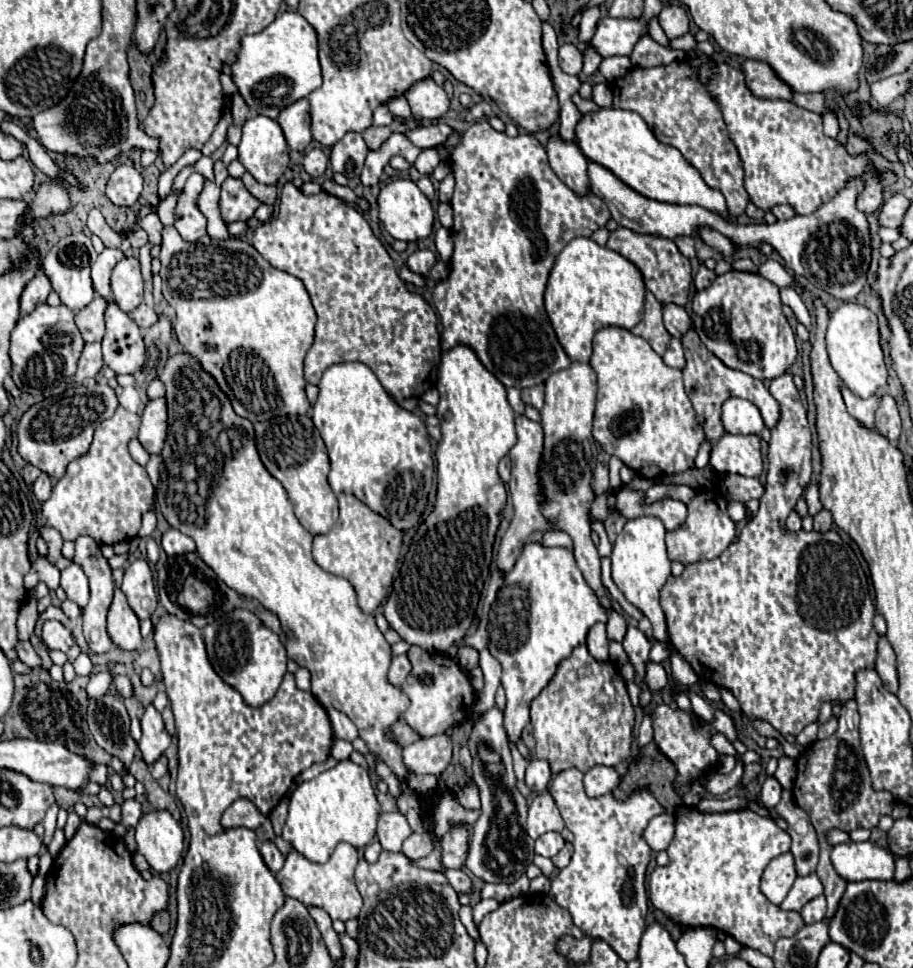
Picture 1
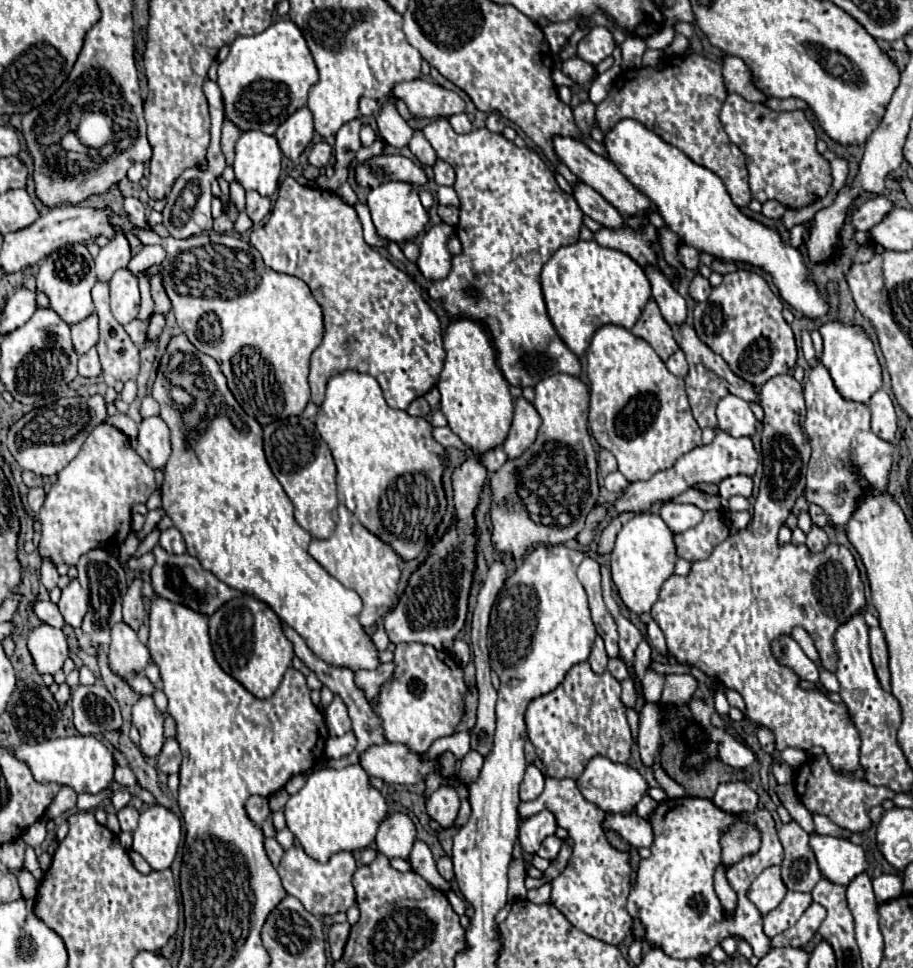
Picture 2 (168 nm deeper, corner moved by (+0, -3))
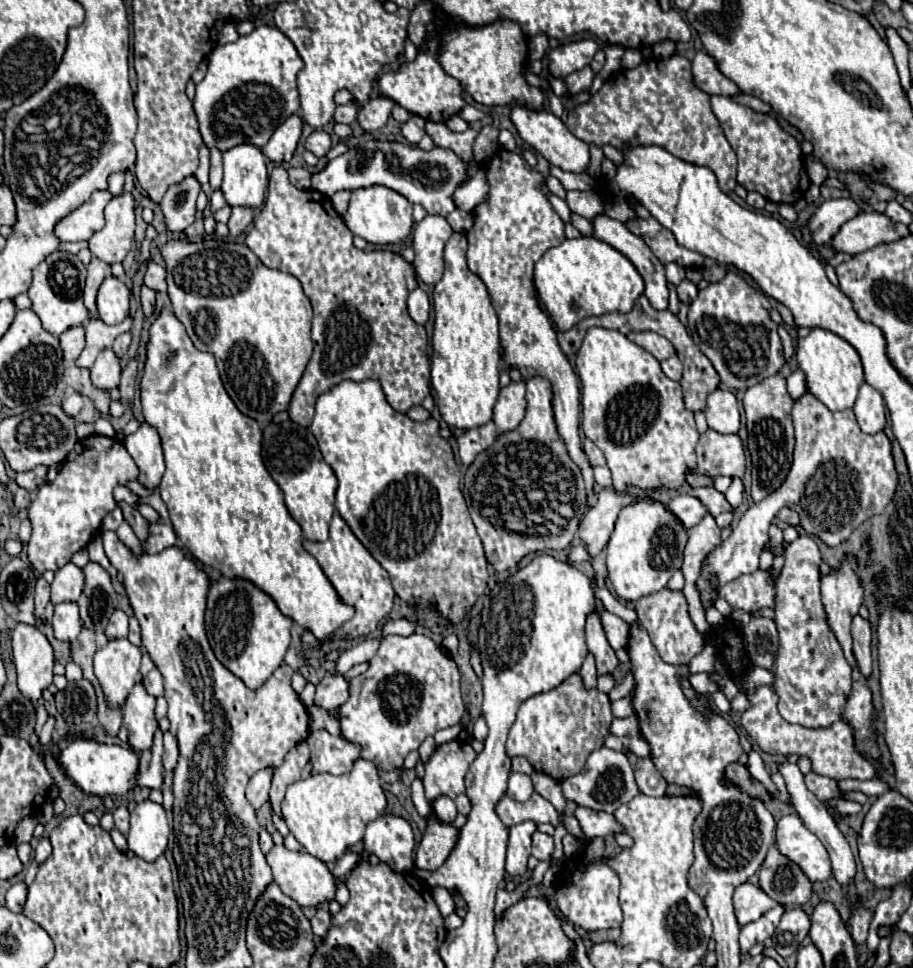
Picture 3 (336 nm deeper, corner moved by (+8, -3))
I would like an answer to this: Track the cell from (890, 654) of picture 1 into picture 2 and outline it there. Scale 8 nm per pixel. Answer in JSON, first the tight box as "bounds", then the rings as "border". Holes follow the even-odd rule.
{"bounds":[869,628,891,692],"border":[[[869,628],[869,648],[871,648],[871,662],[875,666],[875,674],[881,682],[881,688],[885,692],[891,690],[889,684],[889,654],[887,654],[887,642],[881,632],[881,628]]]}

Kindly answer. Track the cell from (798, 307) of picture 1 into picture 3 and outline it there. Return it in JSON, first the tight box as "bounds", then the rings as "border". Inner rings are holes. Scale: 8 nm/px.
{"bounds":[787,368,807,400],"border":[[[797,368],[797,370],[787,378],[787,390],[789,390],[789,394],[791,394],[793,400],[797,400],[797,398],[807,390],[807,382],[805,382],[803,370]]]}

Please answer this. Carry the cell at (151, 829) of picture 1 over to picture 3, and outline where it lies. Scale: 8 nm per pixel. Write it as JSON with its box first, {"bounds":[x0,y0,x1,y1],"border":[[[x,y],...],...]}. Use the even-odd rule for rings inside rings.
{"bounds":[127,800,169,862],"border":[[[143,800],[131,812],[131,830],[127,834],[129,850],[145,862],[155,862],[167,848],[169,824],[161,804]]]}

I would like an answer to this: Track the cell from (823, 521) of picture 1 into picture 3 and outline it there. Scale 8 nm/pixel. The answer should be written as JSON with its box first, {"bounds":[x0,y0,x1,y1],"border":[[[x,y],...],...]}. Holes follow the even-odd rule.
{"bounds":[773,534,851,728],"border":[[[803,534],[787,546],[785,566],[777,580],[775,624],[779,630],[779,654],[773,682],[779,694],[779,712],[787,722],[809,728],[829,726],[843,718],[843,704],[851,692],[851,666],[827,626],[819,594],[821,554],[813,536]]]}

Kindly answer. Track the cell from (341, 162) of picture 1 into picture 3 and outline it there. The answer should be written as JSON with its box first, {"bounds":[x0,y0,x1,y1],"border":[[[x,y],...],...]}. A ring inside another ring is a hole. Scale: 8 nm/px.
{"bounds":[333,102,357,124],"border":[[[353,102],[345,104],[345,106],[337,106],[333,118],[337,124],[351,124],[357,118],[357,106]]]}

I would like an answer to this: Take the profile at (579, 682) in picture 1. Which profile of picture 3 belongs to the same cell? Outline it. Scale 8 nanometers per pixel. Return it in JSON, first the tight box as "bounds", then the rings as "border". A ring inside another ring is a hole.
{"bounds":[507,672,611,782],"border":[[[575,672],[563,680],[557,688],[527,698],[517,712],[517,720],[511,726],[507,738],[509,756],[525,756],[535,770],[549,774],[553,780],[563,782],[569,776],[579,774],[587,756],[603,746],[611,728],[611,700],[597,688],[587,690],[581,676]]]}

